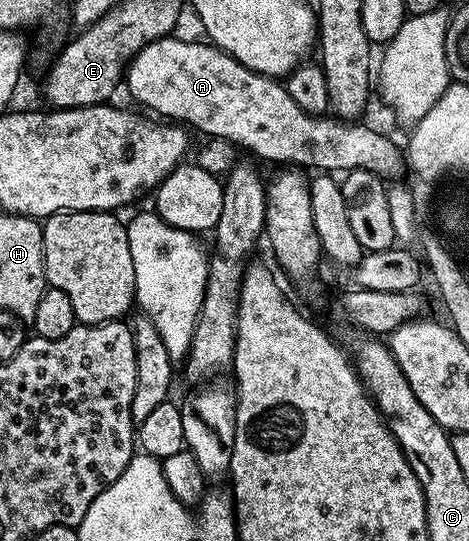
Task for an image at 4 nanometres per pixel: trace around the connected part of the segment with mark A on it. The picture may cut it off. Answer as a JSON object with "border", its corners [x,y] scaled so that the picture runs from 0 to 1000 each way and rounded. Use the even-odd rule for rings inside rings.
{"border":[[[373,70],[322,76],[309,89],[296,91],[264,129],[262,153],[267,161],[275,159],[277,179],[288,189],[320,198],[328,214],[401,231],[414,244],[431,242],[437,253],[482,257],[507,274],[525,272],[527,277],[542,279],[557,294],[599,301],[591,305],[623,305],[633,312],[678,309],[674,314],[684,320],[789,316],[814,327],[851,322],[855,309],[859,316],[857,274],[840,268],[825,251],[778,237],[770,224],[657,213],[620,183],[606,152],[593,150],[584,140],[557,139],[527,128],[499,102],[486,102],[443,76],[409,79],[403,72]]]}

